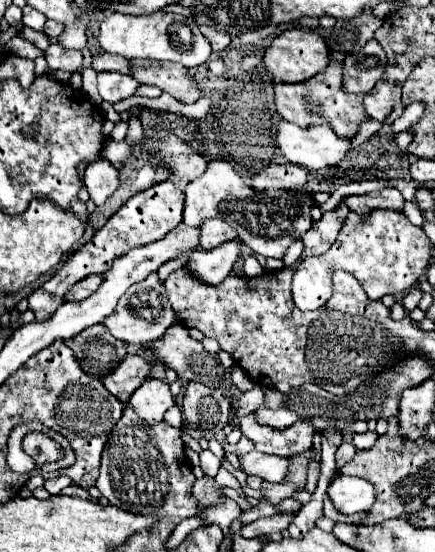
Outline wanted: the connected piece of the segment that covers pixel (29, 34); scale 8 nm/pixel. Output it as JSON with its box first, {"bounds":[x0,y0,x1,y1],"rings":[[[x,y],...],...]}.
{"bounds":[18,27,50,50],"rings":[[[24,27],[23,30],[18,33],[18,36],[34,43],[41,50],[46,50],[50,45],[46,34],[37,32],[29,27]]]}

